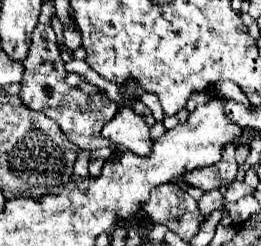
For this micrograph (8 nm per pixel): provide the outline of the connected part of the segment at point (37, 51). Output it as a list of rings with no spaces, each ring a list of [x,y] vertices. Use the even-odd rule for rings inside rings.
[[[50,25],[36,27],[36,31],[32,35],[32,47],[30,47],[28,59],[24,61],[24,69],[26,71],[24,71],[24,79],[20,83],[20,99],[28,109],[40,111],[40,113],[48,115],[50,119],[54,119],[60,125],[60,129],[64,131],[64,135],[72,143],[76,143],[80,149],[96,151],[100,147],[112,147],[112,143],[108,143],[100,135],[100,129],[104,127],[104,123],[108,123],[108,119],[112,119],[112,115],[118,111],[118,105],[114,101],[110,101],[104,93],[96,93],[92,97],[66,83],[68,71],[60,57],[56,35]]]

